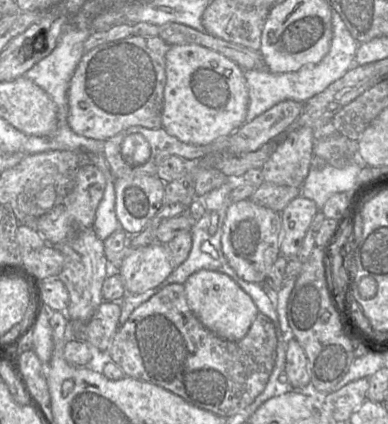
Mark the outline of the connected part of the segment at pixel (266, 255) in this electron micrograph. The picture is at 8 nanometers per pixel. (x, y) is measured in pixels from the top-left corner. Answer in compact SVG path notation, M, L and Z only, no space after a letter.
M250 199L230 203L221 237L222 251L237 275L249 282L262 284L280 254L281 213L253 203Z

